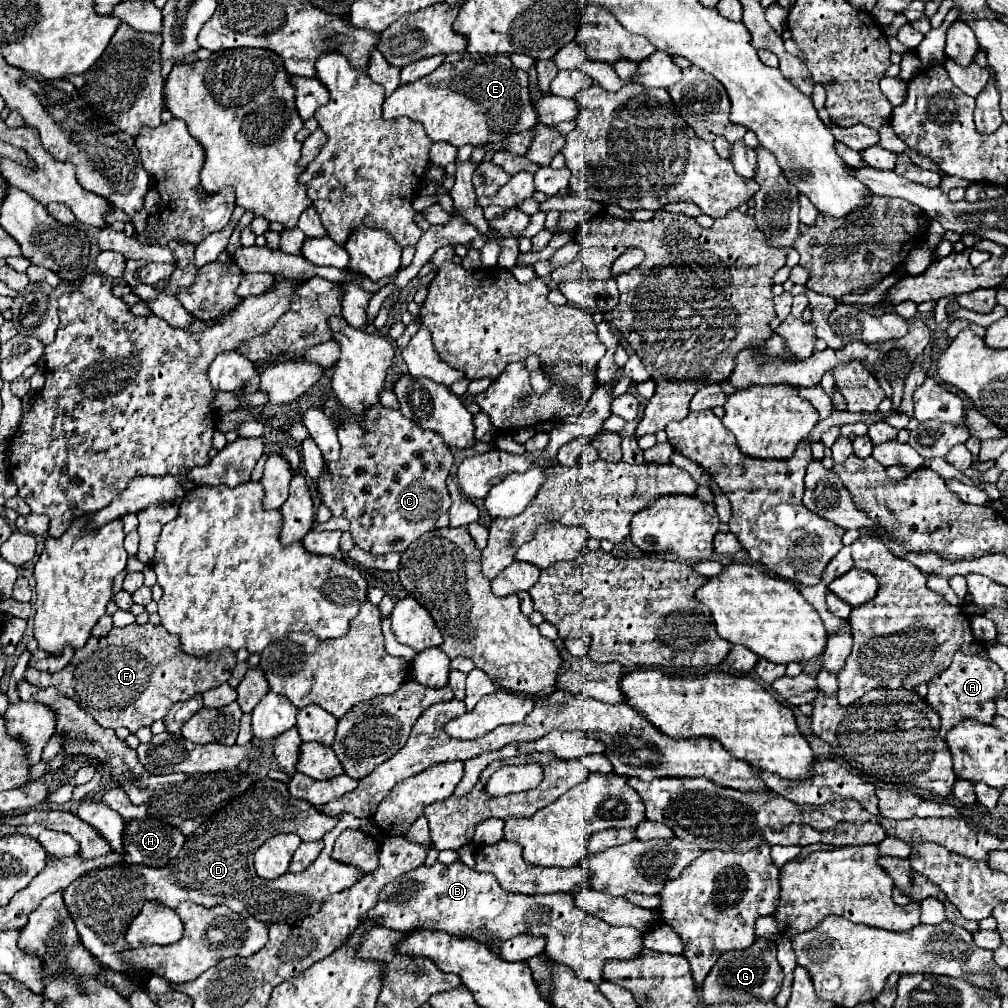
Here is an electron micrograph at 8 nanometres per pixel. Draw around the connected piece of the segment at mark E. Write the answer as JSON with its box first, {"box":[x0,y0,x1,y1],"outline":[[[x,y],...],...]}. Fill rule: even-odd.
{"box":[382,55,536,147],"outline":[[[464,55],[462,61],[442,65],[436,71],[432,71],[428,77],[422,77],[410,85],[400,85],[390,97],[386,97],[382,115],[386,119],[396,119],[396,117],[410,117],[414,121],[420,121],[428,133],[428,137],[436,141],[448,141],[456,147],[462,145],[504,145],[506,139],[512,133],[522,133],[534,127],[536,123],[536,111],[530,101],[528,93],[528,75],[526,71],[514,67],[506,55]]]}

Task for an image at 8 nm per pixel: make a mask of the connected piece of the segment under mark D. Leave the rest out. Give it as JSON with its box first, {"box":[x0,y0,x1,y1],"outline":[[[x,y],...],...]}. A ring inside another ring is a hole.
{"box":[68,779,376,973],"outline":[[[258,779],[226,809],[204,821],[204,825],[188,835],[182,851],[170,865],[154,869],[134,863],[118,863],[84,873],[82,903],[68,903],[68,911],[76,923],[82,945],[102,965],[122,973],[130,971],[132,967],[124,965],[116,953],[128,949],[124,943],[124,931],[128,929],[132,917],[140,913],[142,903],[148,899],[164,901],[172,909],[176,909],[182,901],[194,901],[206,907],[228,905],[236,913],[252,913],[252,917],[262,923],[300,921],[310,913],[316,913],[324,899],[348,889],[363,877],[362,871],[355,866],[342,865],[331,858],[334,841],[346,827],[368,833],[376,827],[376,821],[348,813],[322,813],[314,805],[308,805],[308,801],[294,799],[288,793],[286,783],[274,779]],[[280,833],[296,833],[302,841],[324,837],[324,848],[319,858],[305,871],[287,872],[276,881],[264,881],[262,877],[256,877],[254,853],[266,839]]]}

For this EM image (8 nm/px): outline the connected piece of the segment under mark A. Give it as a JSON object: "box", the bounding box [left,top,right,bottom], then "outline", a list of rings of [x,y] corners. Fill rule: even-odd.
{"box":[926,651,1006,739],"outline":[[[958,651],[952,659],[952,665],[928,683],[926,701],[942,719],[940,737],[946,739],[948,731],[964,719],[992,723],[996,717],[996,697],[1004,689],[1004,677],[1006,673],[990,659],[982,659],[978,655],[964,655]]]}

